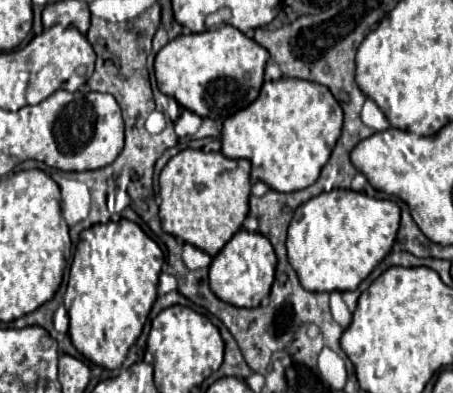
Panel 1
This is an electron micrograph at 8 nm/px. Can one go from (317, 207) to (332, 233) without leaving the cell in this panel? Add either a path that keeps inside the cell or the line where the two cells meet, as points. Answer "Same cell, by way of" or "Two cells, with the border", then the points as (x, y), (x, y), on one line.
Same cell, by way of (327, 227)

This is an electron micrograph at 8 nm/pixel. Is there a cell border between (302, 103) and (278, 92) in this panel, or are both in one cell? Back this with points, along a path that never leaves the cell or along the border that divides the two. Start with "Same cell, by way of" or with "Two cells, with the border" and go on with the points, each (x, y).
Same cell, by way of (286, 101)

